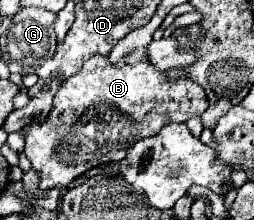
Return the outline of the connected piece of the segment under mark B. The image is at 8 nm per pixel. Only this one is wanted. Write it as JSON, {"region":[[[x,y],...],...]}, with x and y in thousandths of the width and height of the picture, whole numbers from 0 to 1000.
{"region":[[[543,214],[512,250],[472,259],[472,277],[433,295],[425,250],[354,259],[323,314],[260,359],[205,459],[205,505],[165,559],[118,559],[87,586],[102,677],[94,705],[118,723],[126,768],[157,805],[157,859],[244,850],[268,859],[283,832],[362,759],[480,732],[496,714],[504,668],[528,641],[614,614],[661,559],[732,559],[764,523],[795,523],[819,486],[819,441],[803,405],[740,350],[709,350],[693,368],[661,359],[661,332],[614,323],[598,286],[583,286],[575,214]]]}

